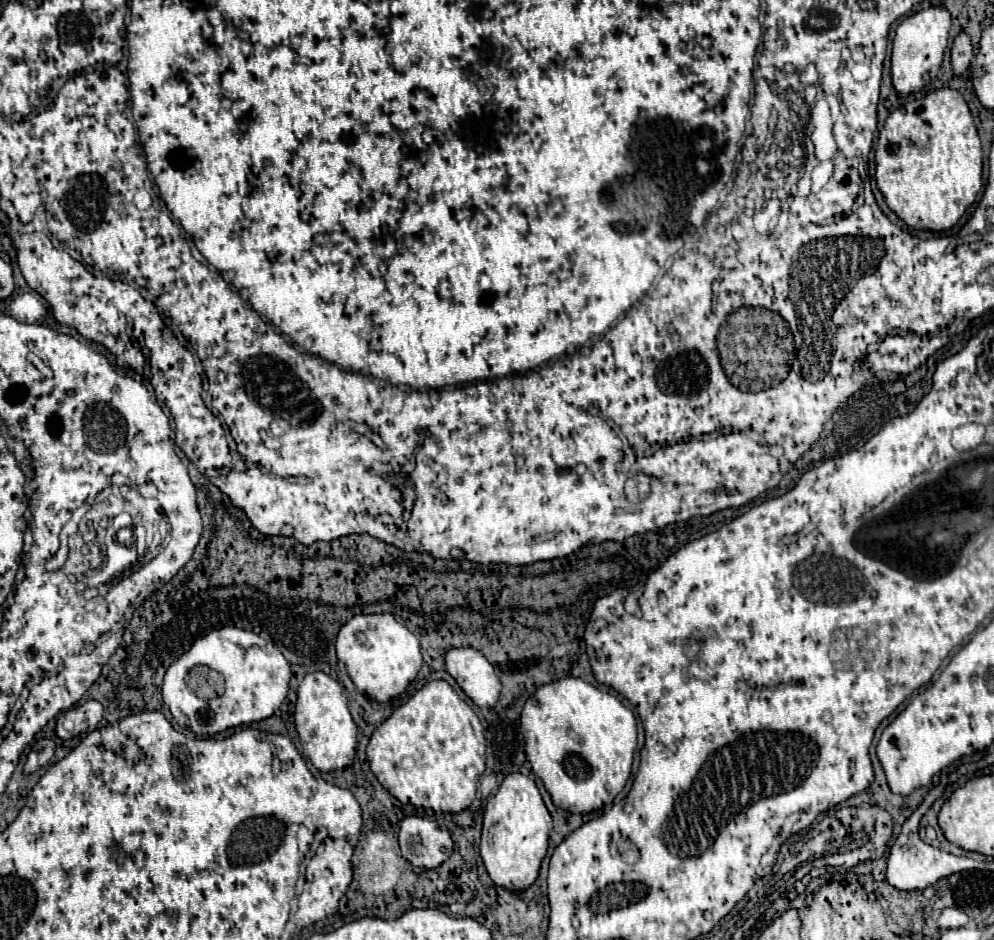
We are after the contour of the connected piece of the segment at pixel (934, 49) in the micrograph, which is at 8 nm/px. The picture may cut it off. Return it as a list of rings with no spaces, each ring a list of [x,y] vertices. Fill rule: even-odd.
[[[944,6],[924,8],[900,22],[892,42],[892,84],[898,92],[910,94],[924,88],[940,70],[944,48],[948,46],[948,32],[952,16]]]

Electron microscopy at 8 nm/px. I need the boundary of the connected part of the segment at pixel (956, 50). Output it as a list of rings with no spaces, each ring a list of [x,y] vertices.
[[[960,32],[954,38],[954,44],[952,44],[952,66],[954,66],[954,72],[962,74],[970,66],[972,56],[974,56],[974,52],[972,52],[970,36],[966,32]]]

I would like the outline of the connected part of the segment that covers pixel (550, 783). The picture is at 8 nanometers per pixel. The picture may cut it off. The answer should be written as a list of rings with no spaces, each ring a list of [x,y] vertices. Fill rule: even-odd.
[[[560,678],[540,686],[524,704],[522,734],[532,772],[544,782],[552,802],[582,814],[612,804],[622,792],[636,750],[636,718],[616,696],[580,678]]]

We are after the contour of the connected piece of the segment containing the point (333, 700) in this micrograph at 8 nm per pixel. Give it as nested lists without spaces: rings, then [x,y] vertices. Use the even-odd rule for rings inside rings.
[[[324,672],[306,674],[298,686],[298,700],[294,710],[294,724],[300,736],[302,752],[320,772],[346,768],[356,754],[356,724],[346,706],[340,684]]]

